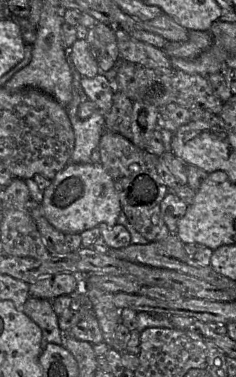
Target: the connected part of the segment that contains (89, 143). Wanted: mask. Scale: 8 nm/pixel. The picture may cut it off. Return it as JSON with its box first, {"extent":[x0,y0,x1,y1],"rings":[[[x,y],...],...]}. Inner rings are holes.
{"extent":[68,108,106,163],"rings":[[[97,108],[93,114],[82,120],[76,113],[68,115],[75,134],[75,145],[71,156],[73,163],[91,163],[92,153],[99,146],[106,131],[105,115]]]}

